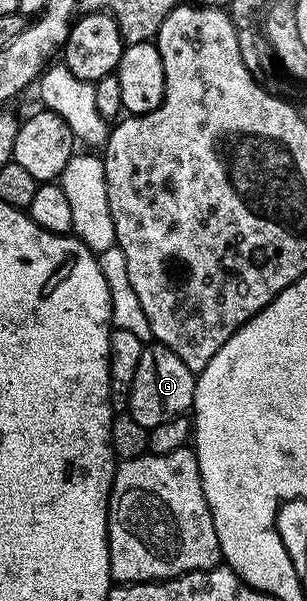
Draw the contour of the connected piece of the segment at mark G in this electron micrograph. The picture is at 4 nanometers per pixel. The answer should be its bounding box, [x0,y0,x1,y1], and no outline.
[127,342,197,429]

